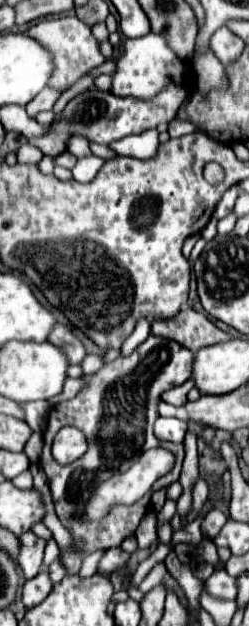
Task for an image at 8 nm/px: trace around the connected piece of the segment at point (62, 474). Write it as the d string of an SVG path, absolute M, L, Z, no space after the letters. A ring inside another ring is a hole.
M149 335L149 339L137 347L137 357L139 357L139 365L135 367L135 371L131 371L131 365L121 365L121 357L119 357L119 359L107 363L95 375L87 375L89 385L75 399L59 403L51 409L51 415L47 421L47 431L43 433L45 447L41 453L41 467L49 479L57 517L73 535L73 545L77 549L75 553L63 551L59 557L61 565L67 569L67 575L75 575L79 571L81 563L85 561L85 557L81 557L81 551L83 551L83 555L89 555L99 549L119 547L127 537L135 535L141 517L147 513L151 493L149 493L149 497L145 495L137 503L137 509L109 511L109 515L105 515L103 519L97 519L97 521L81 519L83 501L87 501L103 481L107 481L113 473L125 473L141 457L143 451L153 449L153 447L171 449L175 455L173 475L169 479L161 479L161 487L177 481L179 473L181 473L181 463L185 457L185 451L181 451L183 445L159 441L153 435L153 423L159 417L159 413L157 413L159 393L165 389L171 389L175 385L181 385L189 379L191 369L193 369L193 359L195 359L193 351L189 351L187 347L183 347L171 339ZM63 425L79 427L81 431L85 431L87 441L89 441L89 451L85 453L85 457L77 459L75 463L67 465L67 467L57 465L51 457L51 441ZM109 449L113 449L113 455L107 453Z

